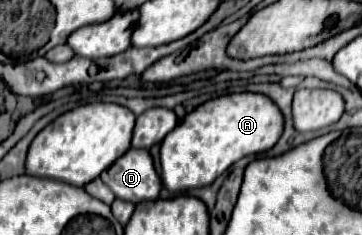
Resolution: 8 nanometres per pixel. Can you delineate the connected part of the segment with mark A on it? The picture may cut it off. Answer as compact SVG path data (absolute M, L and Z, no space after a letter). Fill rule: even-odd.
M234 93L206 101L188 113L162 141L160 165L164 189L170 193L184 193L188 189L212 185L214 179L238 159L272 149L280 139L282 129L282 113L266 95Z

